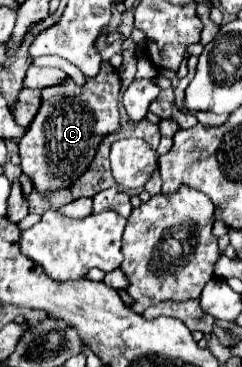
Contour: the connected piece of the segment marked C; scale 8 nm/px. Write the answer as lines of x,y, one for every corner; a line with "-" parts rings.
108,62
102,64
96,78
86,80
84,88
78,88
72,80
68,80
64,88
44,88
40,112
18,142
22,172
34,182
42,196
68,188
88,170
98,142
108,134
118,132
118,96
120,76

